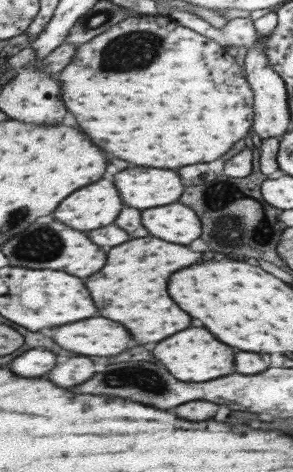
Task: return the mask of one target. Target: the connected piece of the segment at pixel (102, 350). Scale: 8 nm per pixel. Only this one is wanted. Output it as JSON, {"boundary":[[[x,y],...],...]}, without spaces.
{"boundary":[[[91,318],[53,330],[53,338],[63,348],[85,356],[117,356],[131,346],[129,330],[109,318]]]}

